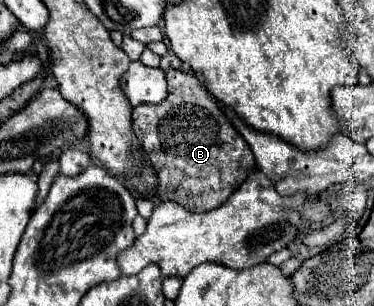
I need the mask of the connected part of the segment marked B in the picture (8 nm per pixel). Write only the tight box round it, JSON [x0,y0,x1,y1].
[133,70,255,212]

